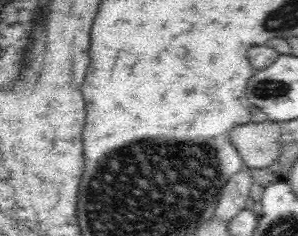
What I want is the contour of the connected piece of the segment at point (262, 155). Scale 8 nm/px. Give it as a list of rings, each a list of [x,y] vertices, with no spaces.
[[[247,122],[231,130],[231,142],[248,168],[270,167],[280,156],[281,129],[278,122]]]

